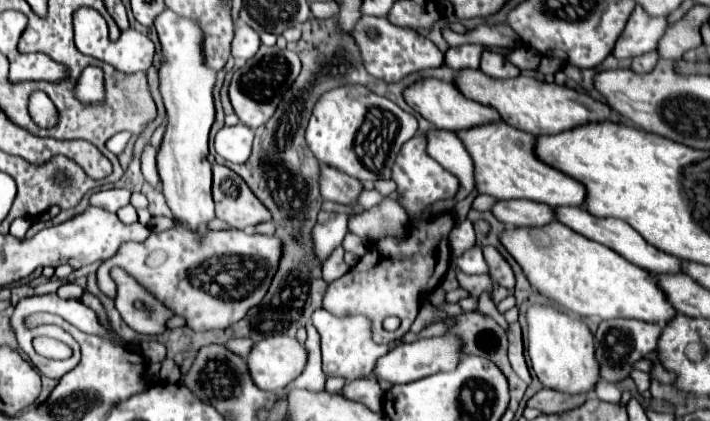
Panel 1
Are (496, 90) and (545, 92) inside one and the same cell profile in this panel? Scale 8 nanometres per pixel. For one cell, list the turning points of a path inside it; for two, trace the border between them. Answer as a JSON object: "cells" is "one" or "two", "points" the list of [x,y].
{"cells":"one","points":[[511,92]]}

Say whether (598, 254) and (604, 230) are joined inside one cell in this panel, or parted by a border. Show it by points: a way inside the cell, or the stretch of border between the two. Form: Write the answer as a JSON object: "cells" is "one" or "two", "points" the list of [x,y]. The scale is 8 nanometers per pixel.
{"cells":"two","points":[[576,231],[587,237],[587,239],[592,239],[597,243],[601,243],[601,245],[605,245],[605,247],[610,247],[626,259]]}

